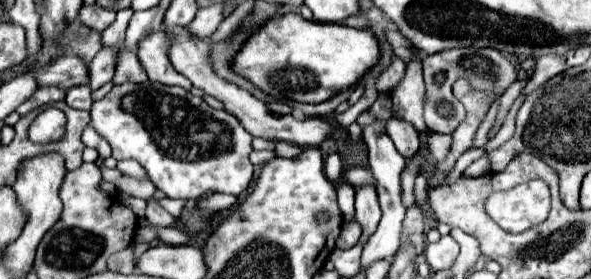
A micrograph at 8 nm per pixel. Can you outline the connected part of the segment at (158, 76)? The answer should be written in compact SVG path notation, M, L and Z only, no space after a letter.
M157 30L153 34L147 34L137 44L137 58L143 64L149 80L191 90L191 82L183 74L179 74L169 62L167 50L171 46L171 40L173 40L173 36L165 30Z

